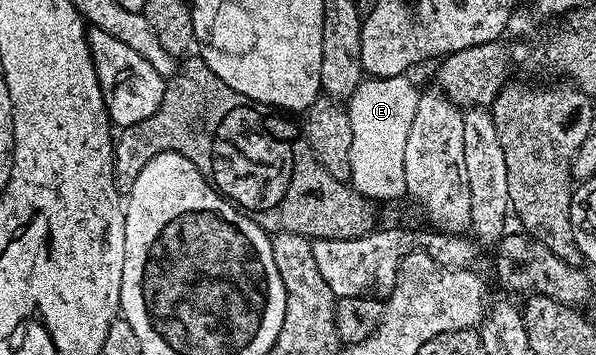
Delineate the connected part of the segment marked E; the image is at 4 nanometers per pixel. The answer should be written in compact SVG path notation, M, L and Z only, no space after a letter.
M408 75L362 79L355 94L347 101L352 131L348 183L360 196L374 202L397 200L407 192L403 178L403 150L407 147L407 134L415 118L419 95L419 88L409 79Z

